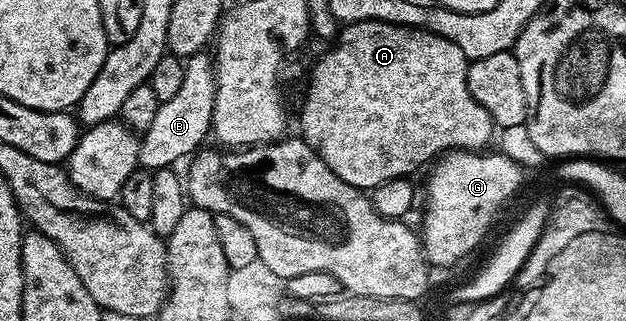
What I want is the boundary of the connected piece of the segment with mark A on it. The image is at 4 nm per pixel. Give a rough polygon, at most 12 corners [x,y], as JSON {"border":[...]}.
{"border":[[343,25],[305,142],[360,191],[496,134],[452,40]]}

